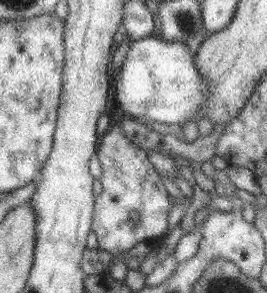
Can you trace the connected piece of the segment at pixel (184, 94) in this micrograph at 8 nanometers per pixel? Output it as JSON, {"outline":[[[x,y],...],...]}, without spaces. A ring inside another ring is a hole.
{"outline":[[[153,36],[130,41],[114,88],[114,98],[129,118],[179,126],[193,118],[208,94],[206,81],[200,77],[184,43],[166,42]]]}

